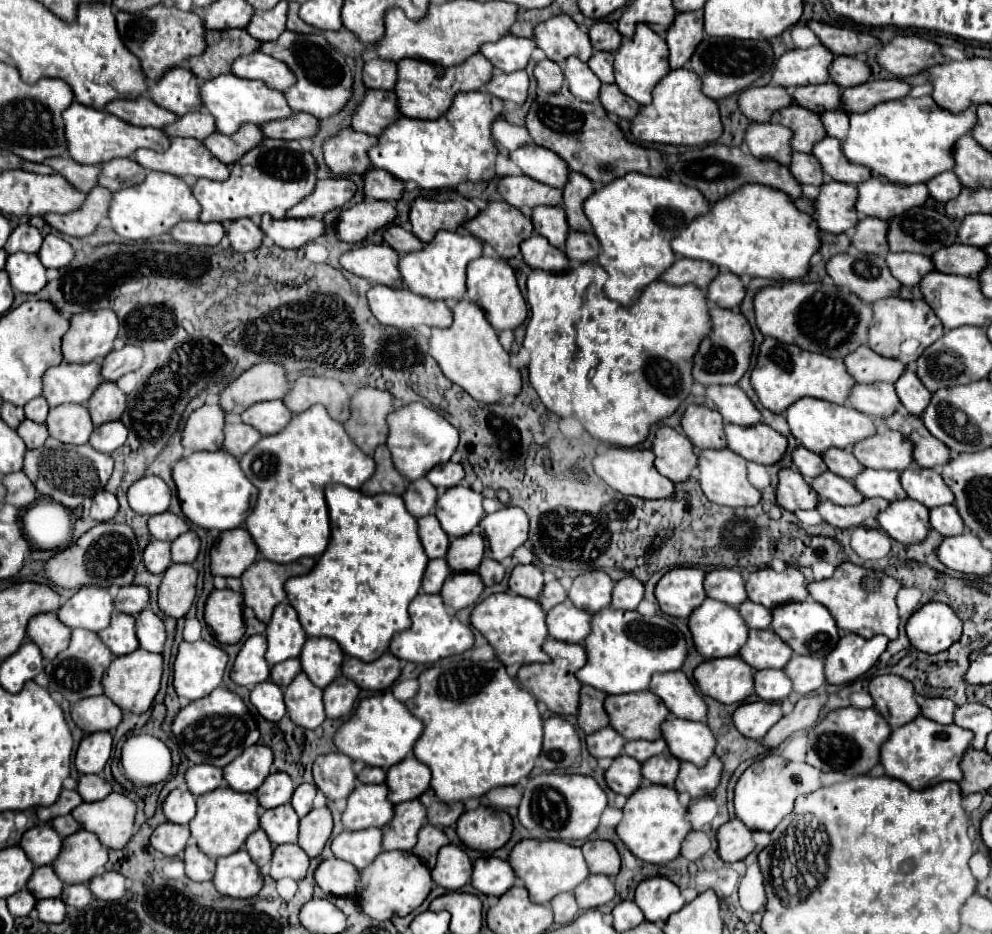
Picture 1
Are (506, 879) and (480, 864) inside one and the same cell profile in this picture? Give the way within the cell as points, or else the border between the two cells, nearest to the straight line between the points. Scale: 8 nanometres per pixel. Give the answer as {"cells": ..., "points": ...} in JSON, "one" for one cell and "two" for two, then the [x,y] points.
{"cells":"one","points":[[504,876]]}

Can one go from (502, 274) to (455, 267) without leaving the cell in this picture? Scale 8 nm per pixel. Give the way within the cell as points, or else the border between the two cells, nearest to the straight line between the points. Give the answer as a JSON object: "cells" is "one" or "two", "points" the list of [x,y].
{"cells":"two","points":[[466,297],[467,266],[471,262],[473,262],[473,260],[477,260],[477,258],[482,258],[483,256]]}

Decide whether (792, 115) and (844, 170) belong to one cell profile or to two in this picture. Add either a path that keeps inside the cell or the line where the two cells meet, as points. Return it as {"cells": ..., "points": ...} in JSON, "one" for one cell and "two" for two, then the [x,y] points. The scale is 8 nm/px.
{"cells":"two","points":[[812,153],[815,144],[820,143],[820,141],[824,140],[828,135]]}

